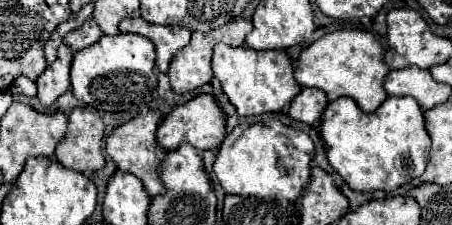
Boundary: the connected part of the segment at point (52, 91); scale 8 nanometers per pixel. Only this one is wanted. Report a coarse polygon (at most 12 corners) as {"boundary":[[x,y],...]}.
{"boundary":[[61,44],[37,78],[37,98],[51,106],[69,90],[73,50]]}

